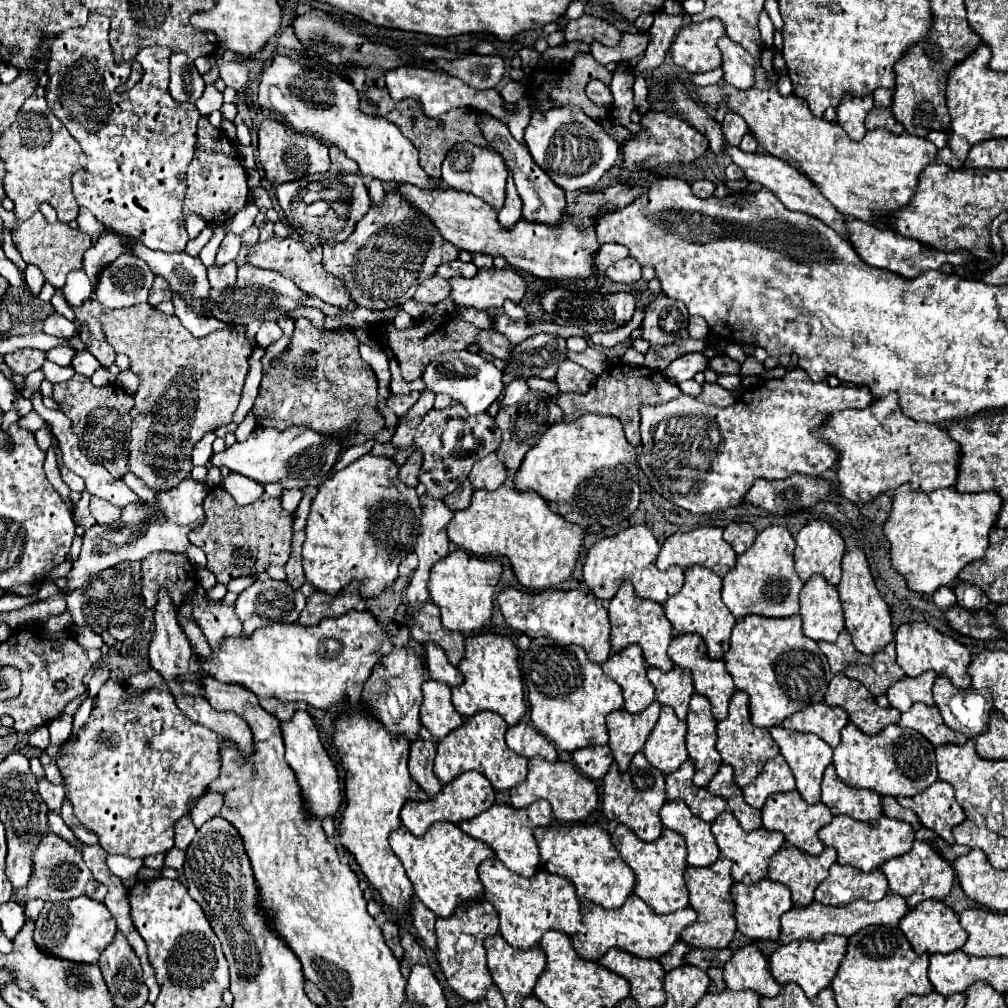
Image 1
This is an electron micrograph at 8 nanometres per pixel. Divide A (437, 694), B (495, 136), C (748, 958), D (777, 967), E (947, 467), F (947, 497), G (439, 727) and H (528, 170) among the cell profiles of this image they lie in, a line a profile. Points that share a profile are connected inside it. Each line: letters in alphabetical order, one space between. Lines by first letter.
A G
B H
C
D
E
F

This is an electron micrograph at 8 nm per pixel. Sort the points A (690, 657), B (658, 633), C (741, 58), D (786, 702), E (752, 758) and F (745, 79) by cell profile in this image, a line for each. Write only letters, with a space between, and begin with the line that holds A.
A
B
C F
D
E

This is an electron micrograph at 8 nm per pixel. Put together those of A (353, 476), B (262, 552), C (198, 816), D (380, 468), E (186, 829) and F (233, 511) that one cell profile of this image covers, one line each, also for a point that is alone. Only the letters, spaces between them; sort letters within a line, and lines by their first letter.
A D
B F
C
E

